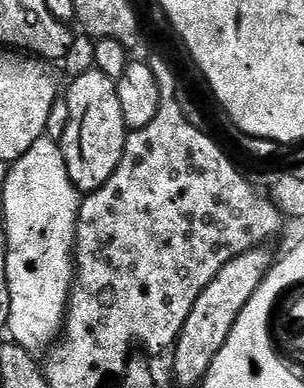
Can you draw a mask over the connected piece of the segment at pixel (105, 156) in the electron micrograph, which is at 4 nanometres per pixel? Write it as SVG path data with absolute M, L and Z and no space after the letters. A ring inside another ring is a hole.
M94 70L74 76L68 83L69 93L64 93L63 98L67 102L69 117L67 130L59 143L71 182L78 193L88 194L99 190L99 186L115 174L119 158L123 158L127 135L123 106L119 106L117 82L107 78L107 74Z

